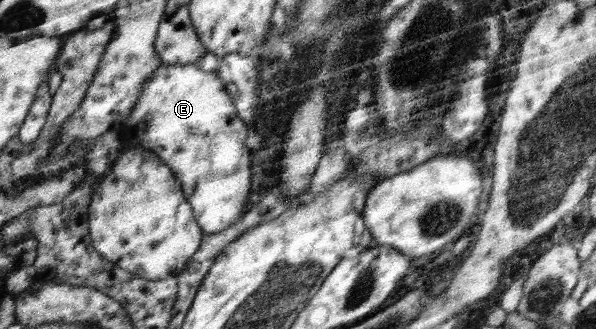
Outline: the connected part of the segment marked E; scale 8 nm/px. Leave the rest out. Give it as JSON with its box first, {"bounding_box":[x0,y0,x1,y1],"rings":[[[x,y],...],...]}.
{"bounding_box":[125,64,251,235],"rings":[[[165,64],[158,69],[157,75],[151,78],[150,82],[147,82],[146,86],[142,89],[141,102],[138,103],[138,106],[135,106],[133,114],[131,114],[125,129],[125,135],[129,140],[135,140],[141,143],[144,147],[147,147],[147,149],[155,151],[165,163],[171,163],[175,175],[178,175],[178,178],[183,182],[187,199],[193,204],[198,222],[202,224],[202,228],[209,235],[226,230],[241,218],[241,213],[243,213],[243,209],[245,209],[245,203],[247,203],[247,199],[249,199],[249,191],[251,191],[251,189],[249,189],[249,187],[251,187],[251,169],[249,169],[249,159],[251,159],[251,157],[249,157],[247,147],[245,147],[245,141],[247,141],[247,127],[245,127],[243,119],[237,119],[236,107],[233,107],[234,101],[231,101],[232,97],[229,97],[229,91],[225,91],[225,88],[226,83],[221,81],[221,76],[218,73],[205,71],[197,64]]]}

